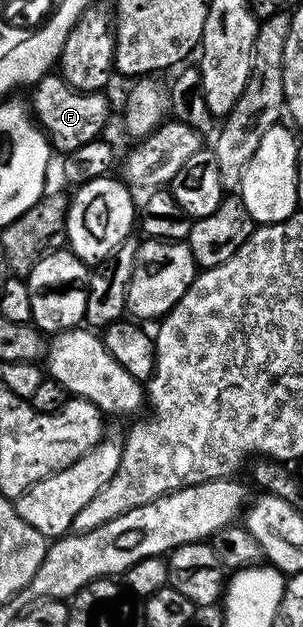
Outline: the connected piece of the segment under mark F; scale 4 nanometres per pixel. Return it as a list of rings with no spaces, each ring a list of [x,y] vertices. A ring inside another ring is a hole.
[[[49,75],[35,86],[36,109],[34,117],[42,126],[51,144],[61,155],[78,151],[82,143],[90,143],[101,136],[104,124],[108,121],[108,101],[103,92],[81,93],[64,82],[59,75]]]

